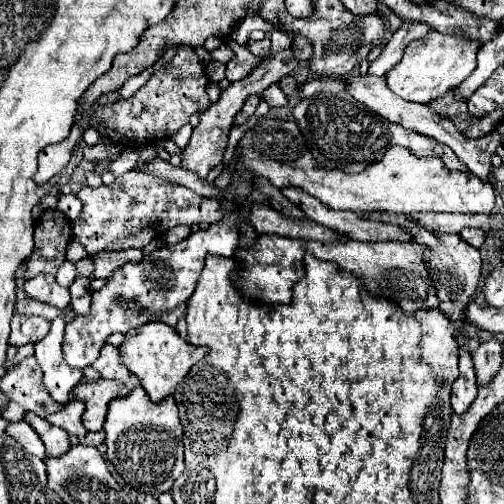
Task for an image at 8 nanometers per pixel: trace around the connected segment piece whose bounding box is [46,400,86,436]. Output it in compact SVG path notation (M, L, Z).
M70 400L62 412L48 414L46 420L54 426L60 426L60 428L68 430L74 436L84 436L86 428L82 426L82 420L80 420L82 412L84 412L84 404L78 402L78 400Z

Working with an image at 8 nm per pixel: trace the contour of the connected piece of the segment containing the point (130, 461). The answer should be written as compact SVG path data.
M136 386L128 396L114 398L110 402L104 432L104 442L108 446L106 456L126 484L148 494L170 492L174 480L184 470L182 424L178 418L178 406L174 402L174 396L152 402L144 388Z

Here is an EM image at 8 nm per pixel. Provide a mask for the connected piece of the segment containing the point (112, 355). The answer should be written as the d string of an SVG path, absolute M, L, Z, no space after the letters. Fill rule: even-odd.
M106 344L100 352L100 356L90 364L94 370L98 370L102 374L102 378L112 378L112 380L122 380L126 382L132 374L130 370L122 364L118 348Z

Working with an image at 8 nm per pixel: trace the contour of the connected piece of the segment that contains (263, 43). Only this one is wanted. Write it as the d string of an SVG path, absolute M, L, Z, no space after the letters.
M268 36L264 40L260 40L260 42L254 42L254 40L248 42L248 50L254 56L266 56L268 54L268 48L270 48L270 38Z

